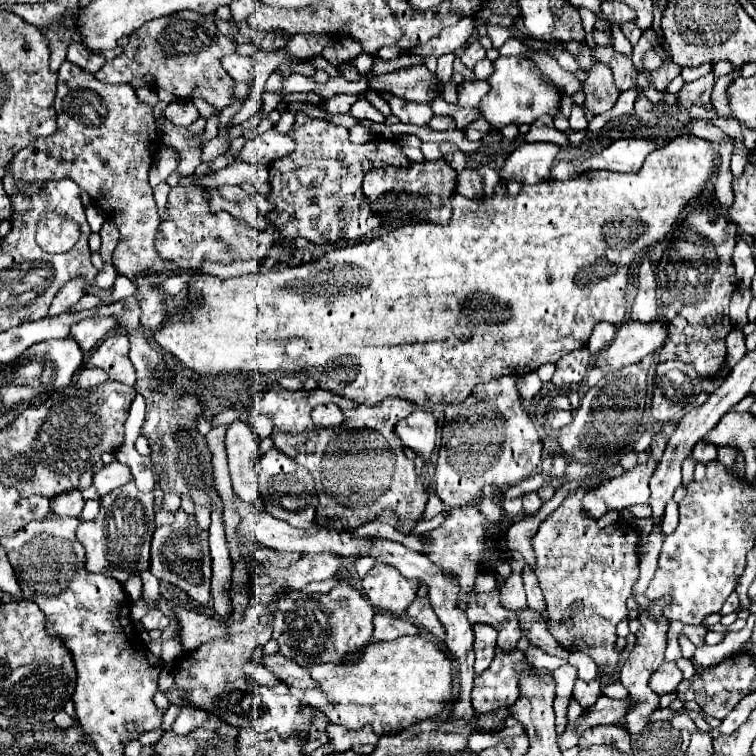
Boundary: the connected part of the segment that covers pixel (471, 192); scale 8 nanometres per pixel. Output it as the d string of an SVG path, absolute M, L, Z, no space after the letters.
M465 168L459 172L457 176L457 192L463 194L465 198L481 198L483 196L483 184L481 184L481 176L479 172L475 172L473 168Z

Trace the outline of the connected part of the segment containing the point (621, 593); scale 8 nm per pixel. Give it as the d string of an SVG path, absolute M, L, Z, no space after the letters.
M581 486L541 522L533 538L533 550L537 558L533 572L545 596L545 606L547 606L545 622L549 632L555 636L555 640L561 642L561 646L567 648L569 652L581 650L589 654L597 662L597 666L605 668L605 676L613 676L615 666L619 662L619 652L615 652L615 642L617 642L615 628L621 620L627 620L625 600L629 598L631 588L639 578L639 554L637 554L639 536L637 530L627 524L599 528L597 522L591 522L591 518L581 512L581 498L587 490L591 490L591 486Z

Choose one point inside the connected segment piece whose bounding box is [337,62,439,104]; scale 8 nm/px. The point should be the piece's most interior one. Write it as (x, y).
(415, 83)

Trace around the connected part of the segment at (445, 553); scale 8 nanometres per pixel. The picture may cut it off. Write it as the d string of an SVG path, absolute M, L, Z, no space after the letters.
M463 506L463 508L457 508L457 510L449 510L449 516L447 520L439 526L441 530L431 530L427 534L429 538L429 546L425 548L425 554L443 570L455 574L459 578L459 584L461 584L461 592L459 592L459 606L465 608L467 604L467 594L475 594L473 590L473 582L475 582L475 574L479 572L479 558L483 556L483 546L481 542L493 542L495 538L487 540L485 538L485 520L483 516L479 514L477 506Z

